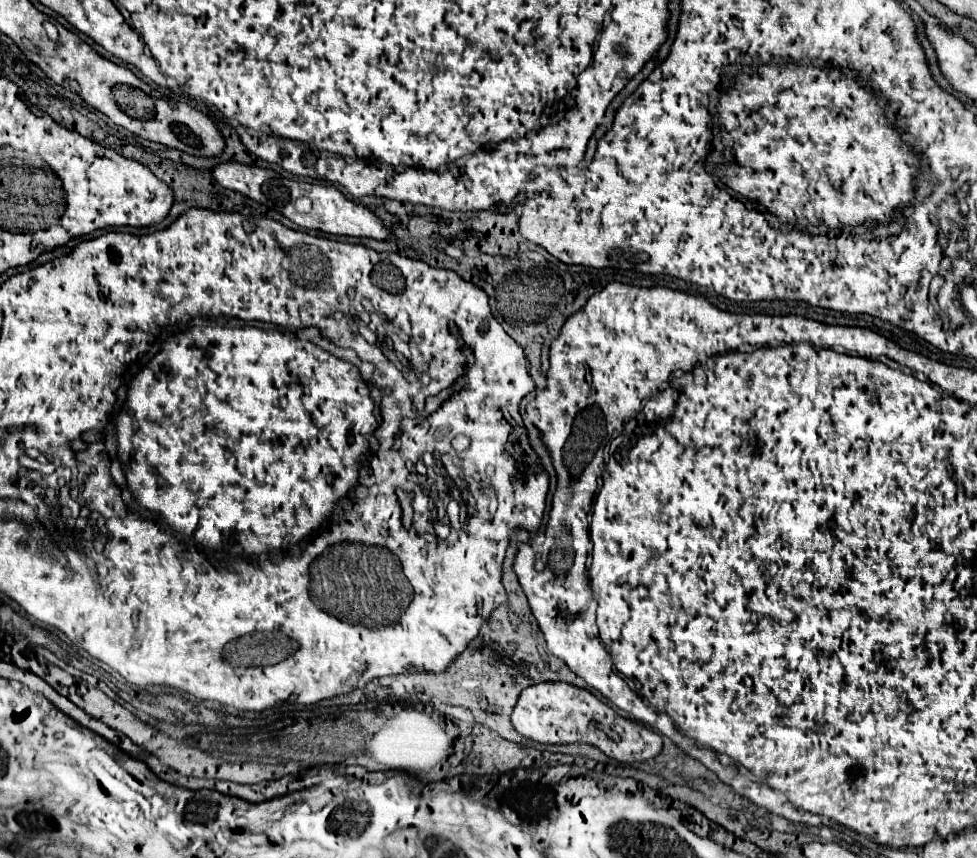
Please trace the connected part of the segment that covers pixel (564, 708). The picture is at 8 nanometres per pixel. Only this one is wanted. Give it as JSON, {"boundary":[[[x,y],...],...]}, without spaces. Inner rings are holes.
{"boundary":[[[562,681],[536,683],[526,687],[512,711],[514,729],[542,745],[566,745],[566,743],[588,743],[600,749],[604,755],[620,763],[650,761],[662,751],[662,737],[652,729],[630,721],[594,697],[590,691],[580,689]]]}

